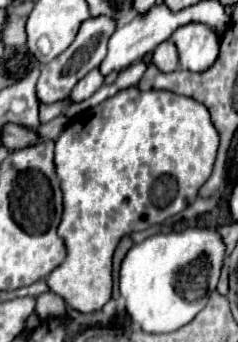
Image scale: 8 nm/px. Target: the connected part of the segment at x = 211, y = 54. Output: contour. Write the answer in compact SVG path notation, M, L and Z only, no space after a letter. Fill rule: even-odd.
M206 24L182 26L172 40L178 48L178 60L184 70L202 72L214 62L214 58L218 58L216 34Z

